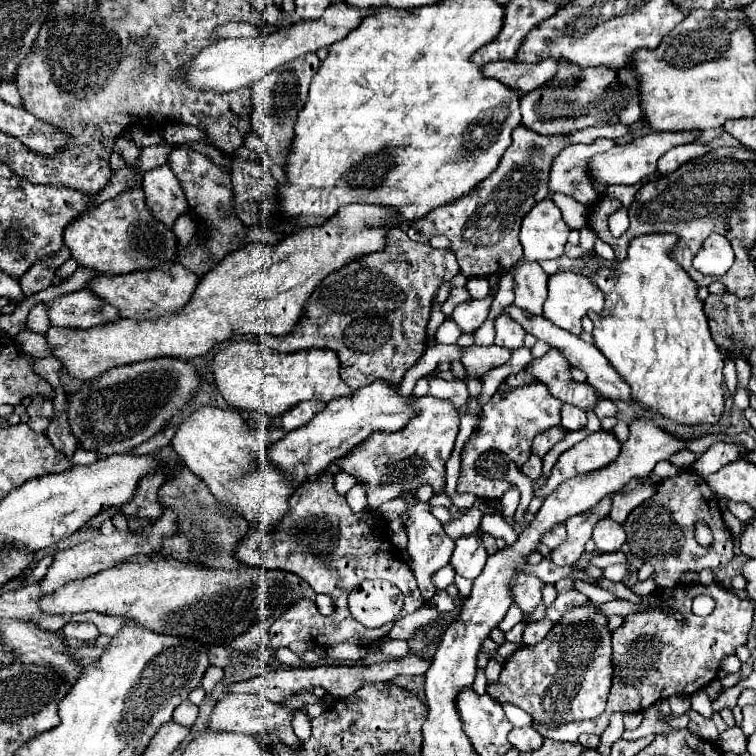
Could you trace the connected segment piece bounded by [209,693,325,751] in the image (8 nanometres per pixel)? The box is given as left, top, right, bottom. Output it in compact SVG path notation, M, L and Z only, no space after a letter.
M225 693L223 699L217 701L213 715L209 719L209 727L215 731L233 731L233 733L245 733L245 735L259 735L259 733L271 733L275 735L281 743L289 745L293 751L301 749L301 741L297 739L297 735L291 729L291 721L295 717L295 713L301 711L305 715L319 715L321 711L325 711L325 707L321 705L301 705L297 709L289 709L285 705L279 703L271 703L271 701L263 701L257 695L249 695L249 693Z

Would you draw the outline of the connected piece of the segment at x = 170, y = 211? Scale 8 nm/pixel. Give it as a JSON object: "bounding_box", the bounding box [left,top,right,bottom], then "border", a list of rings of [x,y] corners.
{"bounding_box":[143,163,189,227],"border":[[[163,163],[145,173],[143,191],[151,213],[169,227],[173,227],[175,219],[189,209],[183,187],[169,163]]]}

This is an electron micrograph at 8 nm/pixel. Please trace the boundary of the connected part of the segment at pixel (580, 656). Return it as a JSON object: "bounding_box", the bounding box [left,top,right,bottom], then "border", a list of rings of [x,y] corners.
{"bounding_box":[487,603,613,727],"border":[[[585,603],[569,611],[561,619],[561,625],[551,629],[541,643],[513,653],[503,663],[499,681],[489,683],[487,693],[499,703],[521,707],[533,717],[533,721],[547,727],[595,719],[605,711],[611,687],[613,667],[609,665],[609,637],[607,617],[595,613],[593,603]]]}

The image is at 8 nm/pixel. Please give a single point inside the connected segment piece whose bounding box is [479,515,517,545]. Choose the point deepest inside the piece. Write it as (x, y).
(495, 526)

